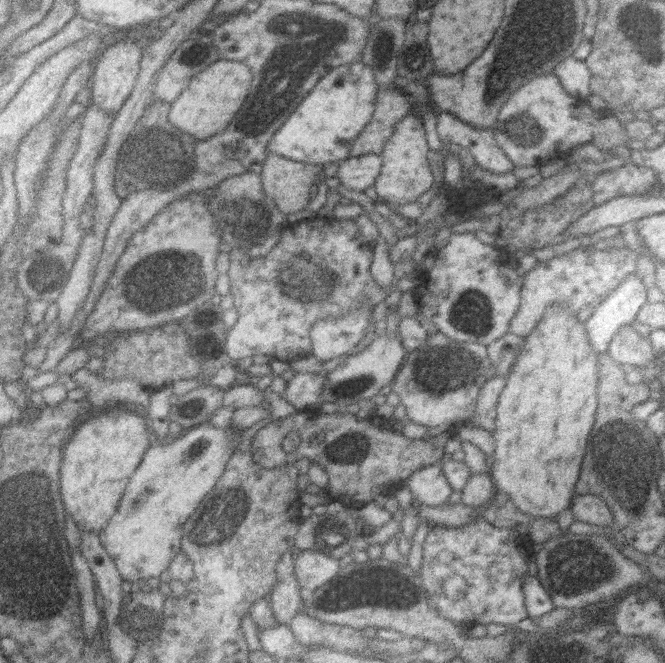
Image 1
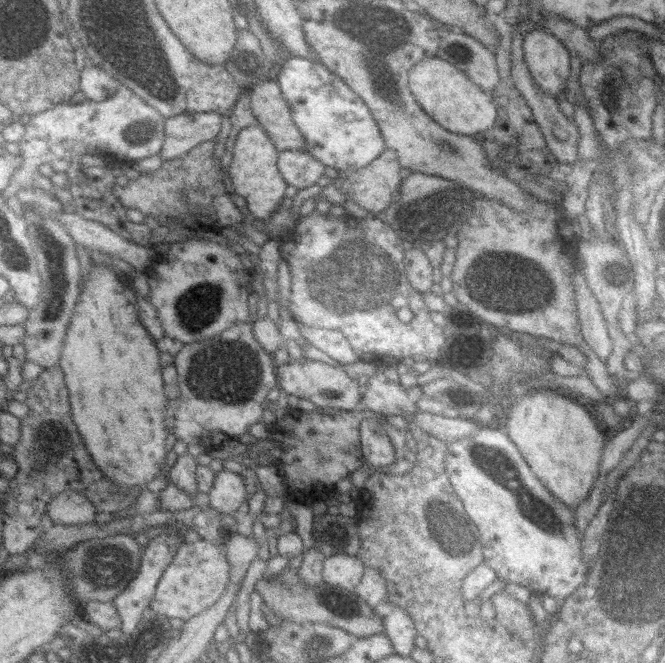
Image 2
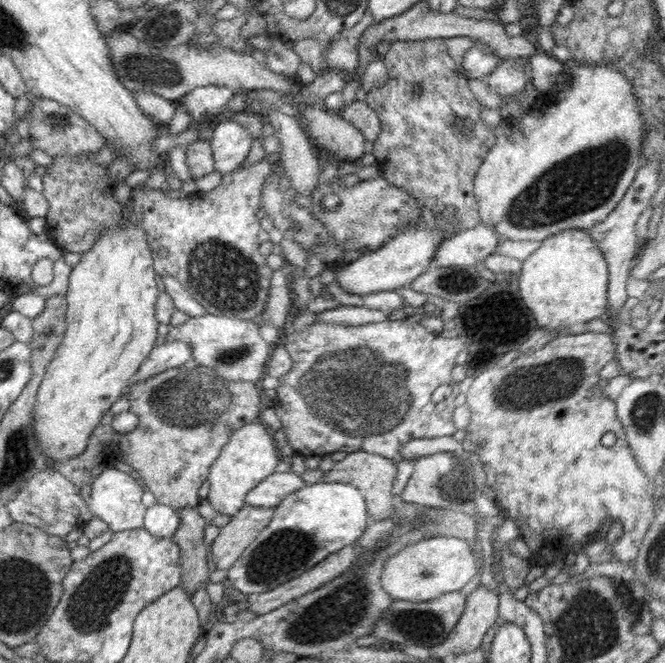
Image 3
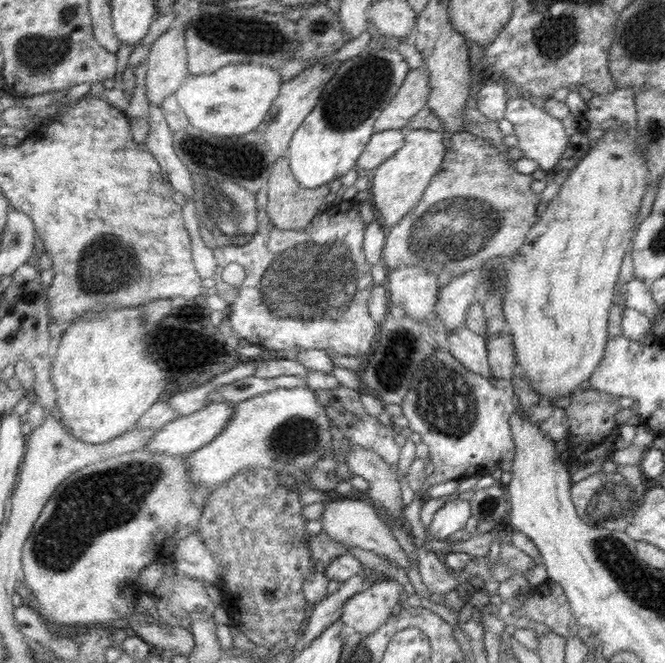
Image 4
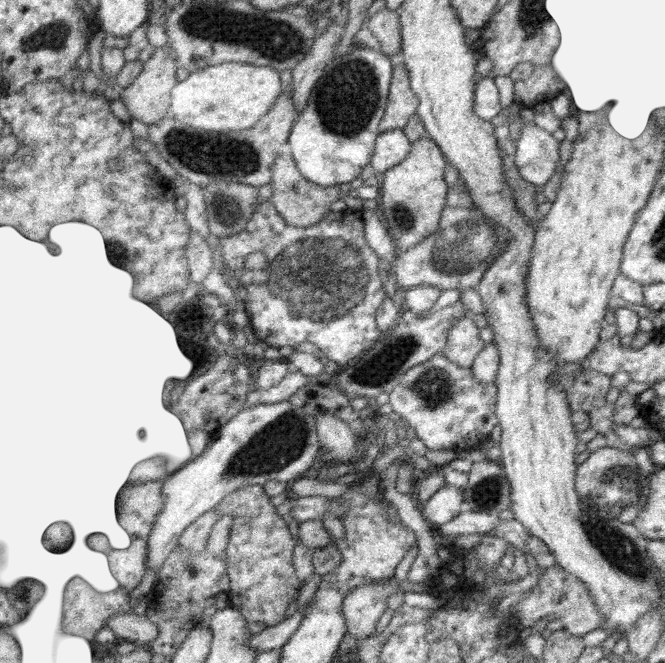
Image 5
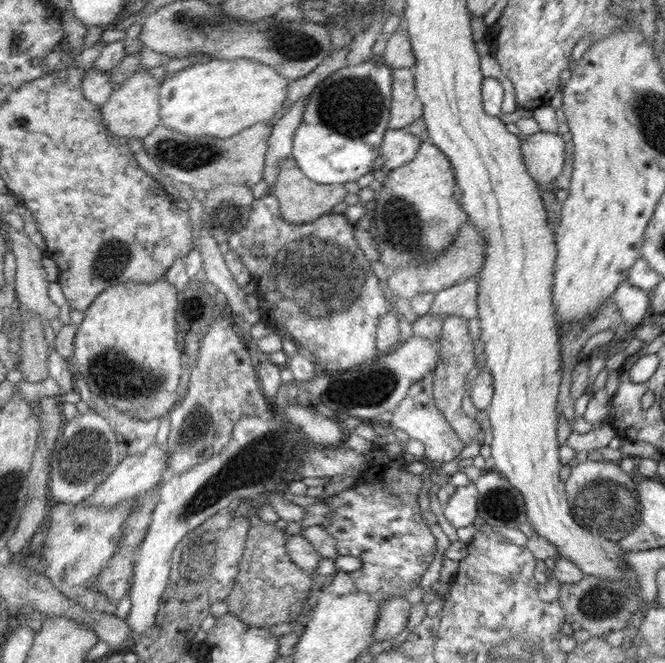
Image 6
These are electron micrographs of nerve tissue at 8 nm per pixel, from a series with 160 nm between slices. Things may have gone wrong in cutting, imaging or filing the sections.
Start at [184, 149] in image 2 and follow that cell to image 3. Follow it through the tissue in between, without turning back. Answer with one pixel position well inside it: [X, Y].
[161, 521]

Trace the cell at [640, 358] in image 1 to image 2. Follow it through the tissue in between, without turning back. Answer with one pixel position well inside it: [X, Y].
[59, 266]

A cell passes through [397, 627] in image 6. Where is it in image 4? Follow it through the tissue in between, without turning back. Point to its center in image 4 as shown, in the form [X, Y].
[371, 608]

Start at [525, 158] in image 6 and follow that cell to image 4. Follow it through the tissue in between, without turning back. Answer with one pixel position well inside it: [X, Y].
[541, 136]

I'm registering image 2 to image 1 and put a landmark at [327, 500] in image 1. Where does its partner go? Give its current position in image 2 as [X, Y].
[337, 500]

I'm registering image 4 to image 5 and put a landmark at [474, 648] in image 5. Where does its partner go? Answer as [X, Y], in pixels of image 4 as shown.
[477, 651]

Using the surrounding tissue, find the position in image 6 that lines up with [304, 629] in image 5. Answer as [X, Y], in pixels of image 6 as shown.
[314, 630]

